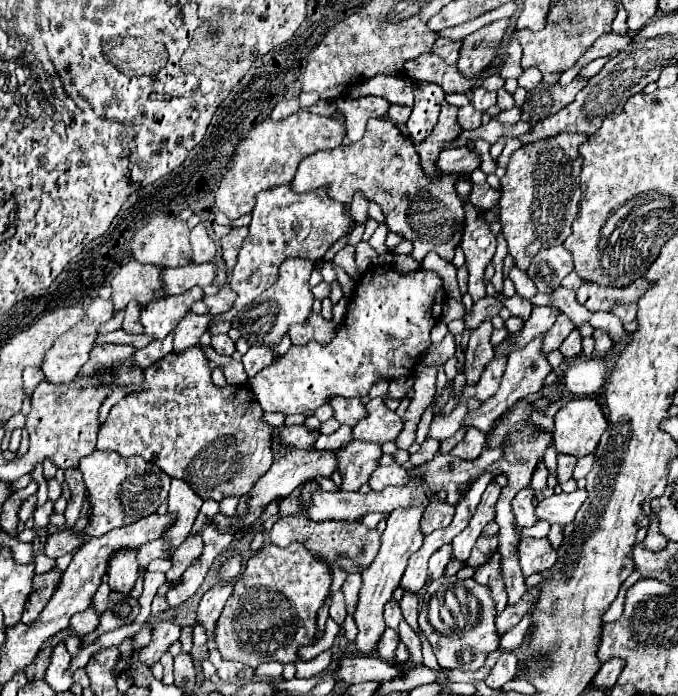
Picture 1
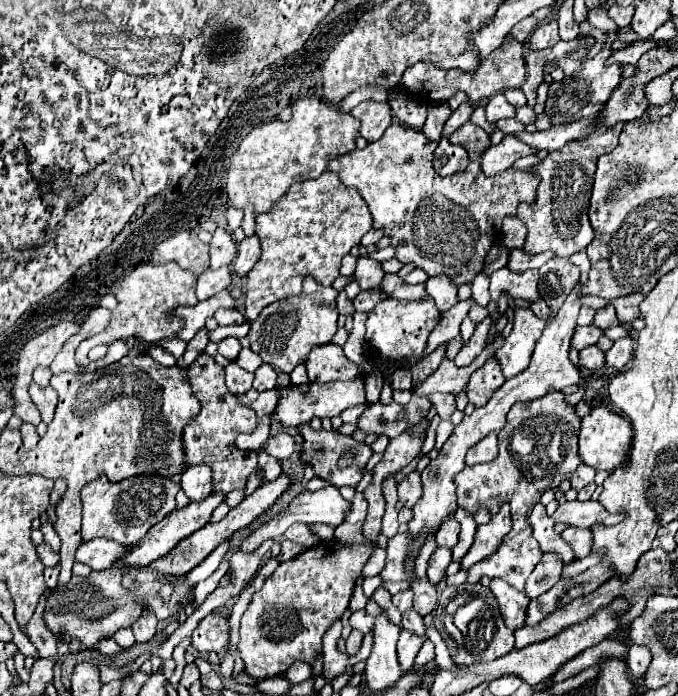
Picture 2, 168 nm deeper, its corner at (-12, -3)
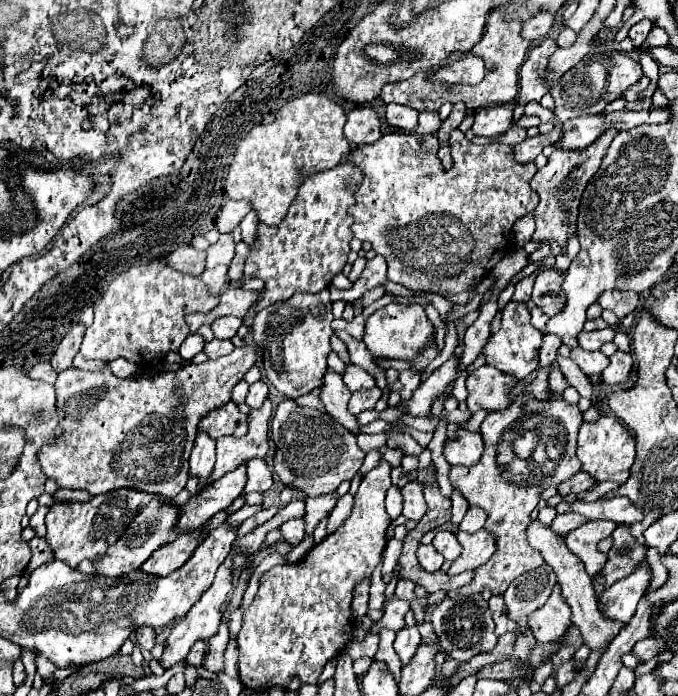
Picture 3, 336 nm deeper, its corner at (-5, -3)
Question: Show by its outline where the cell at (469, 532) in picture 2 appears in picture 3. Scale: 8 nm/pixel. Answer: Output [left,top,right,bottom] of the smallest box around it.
[451,489,469,525]

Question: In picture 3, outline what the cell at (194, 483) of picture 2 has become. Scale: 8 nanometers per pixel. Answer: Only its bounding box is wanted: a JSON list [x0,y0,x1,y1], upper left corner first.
[191,433,215,487]

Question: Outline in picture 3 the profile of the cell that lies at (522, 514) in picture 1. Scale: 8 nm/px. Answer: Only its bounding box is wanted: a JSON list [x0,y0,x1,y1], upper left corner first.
[527,521,625,651]

